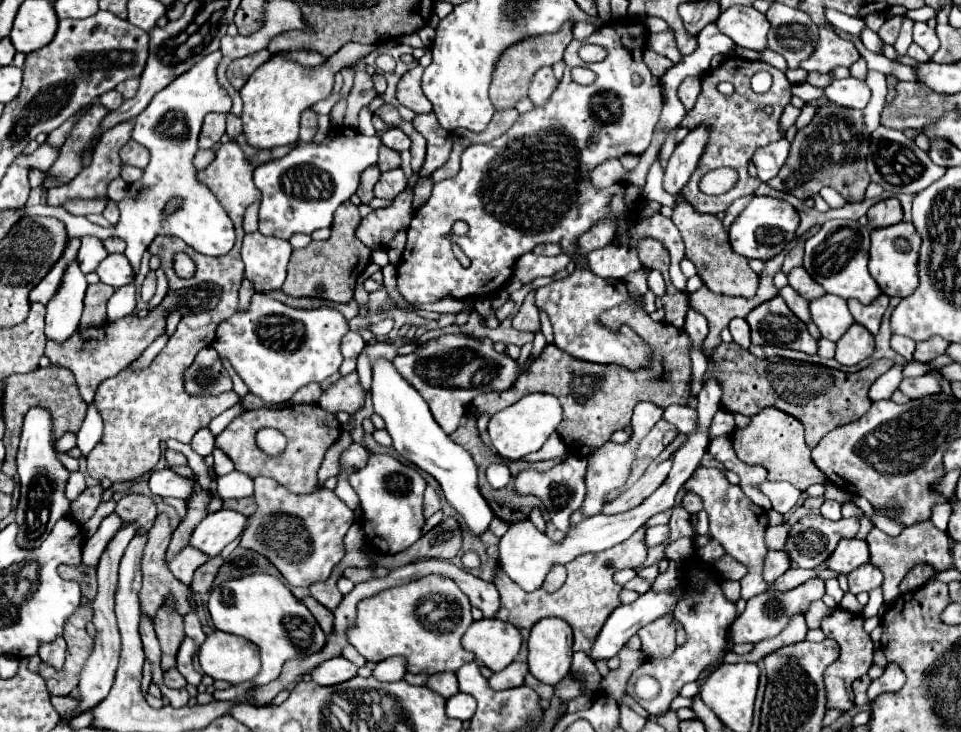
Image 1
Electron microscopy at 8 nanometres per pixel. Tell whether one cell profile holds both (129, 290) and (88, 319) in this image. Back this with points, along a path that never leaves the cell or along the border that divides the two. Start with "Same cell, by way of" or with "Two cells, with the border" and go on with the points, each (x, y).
Two cells, with the border (107, 320), (107, 303), (109, 302), (109, 299), (113, 296), (113, 293), (115, 293), (116, 290)

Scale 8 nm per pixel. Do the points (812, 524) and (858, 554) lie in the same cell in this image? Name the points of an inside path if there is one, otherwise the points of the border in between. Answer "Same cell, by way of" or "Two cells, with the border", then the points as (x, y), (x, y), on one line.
Two cells, with the border (826, 563), (827, 559), (830, 558), (830, 556), (835, 552), (835, 549), (838, 547), (838, 544), (843, 539), (856, 538)

